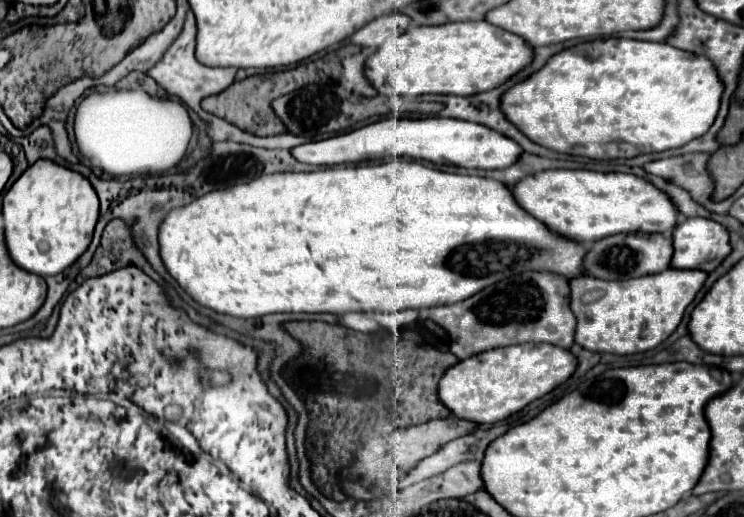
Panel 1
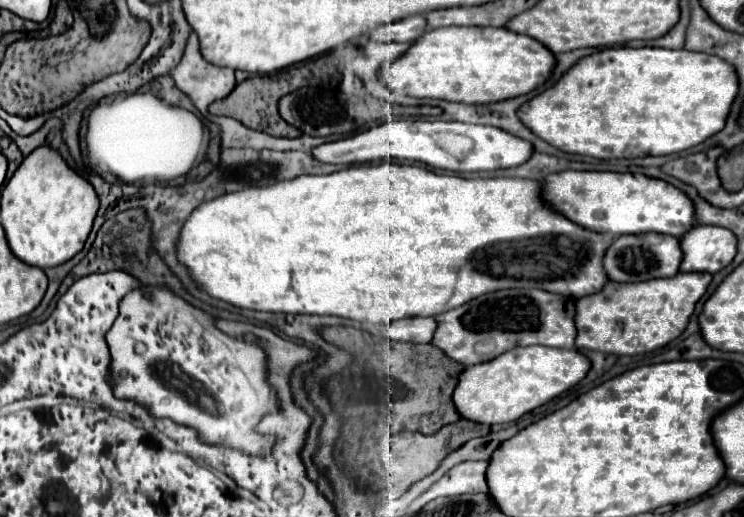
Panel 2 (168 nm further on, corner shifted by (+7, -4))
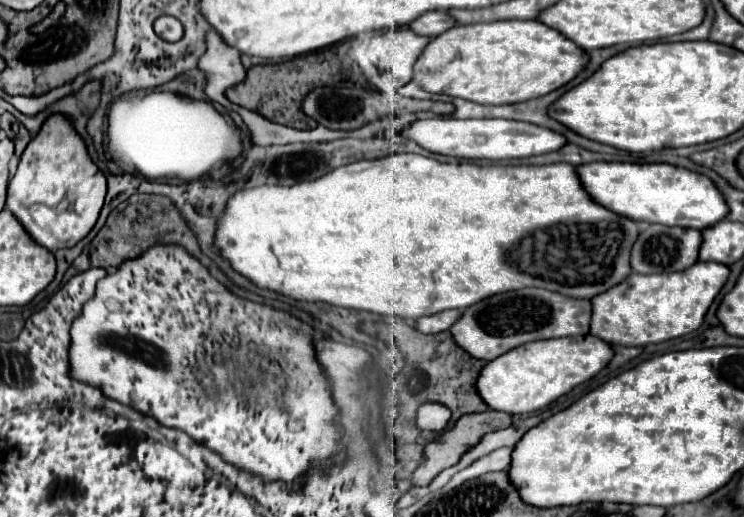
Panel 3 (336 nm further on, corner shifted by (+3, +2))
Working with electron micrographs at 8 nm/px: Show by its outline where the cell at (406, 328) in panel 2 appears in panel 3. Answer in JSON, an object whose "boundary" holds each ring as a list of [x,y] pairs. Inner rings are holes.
{"boundary":[[[443,310],[431,316],[421,316],[415,322],[415,330],[419,330],[421,334],[437,334],[447,330],[459,316],[461,316],[461,310]]]}

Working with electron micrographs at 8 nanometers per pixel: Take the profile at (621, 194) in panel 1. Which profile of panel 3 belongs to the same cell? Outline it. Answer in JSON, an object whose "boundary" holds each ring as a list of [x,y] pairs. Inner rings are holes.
{"boundary":[[[591,162],[577,166],[577,176],[585,192],[603,208],[635,222],[655,222],[703,230],[725,218],[725,202],[713,182],[701,174],[671,164],[629,164]]]}

